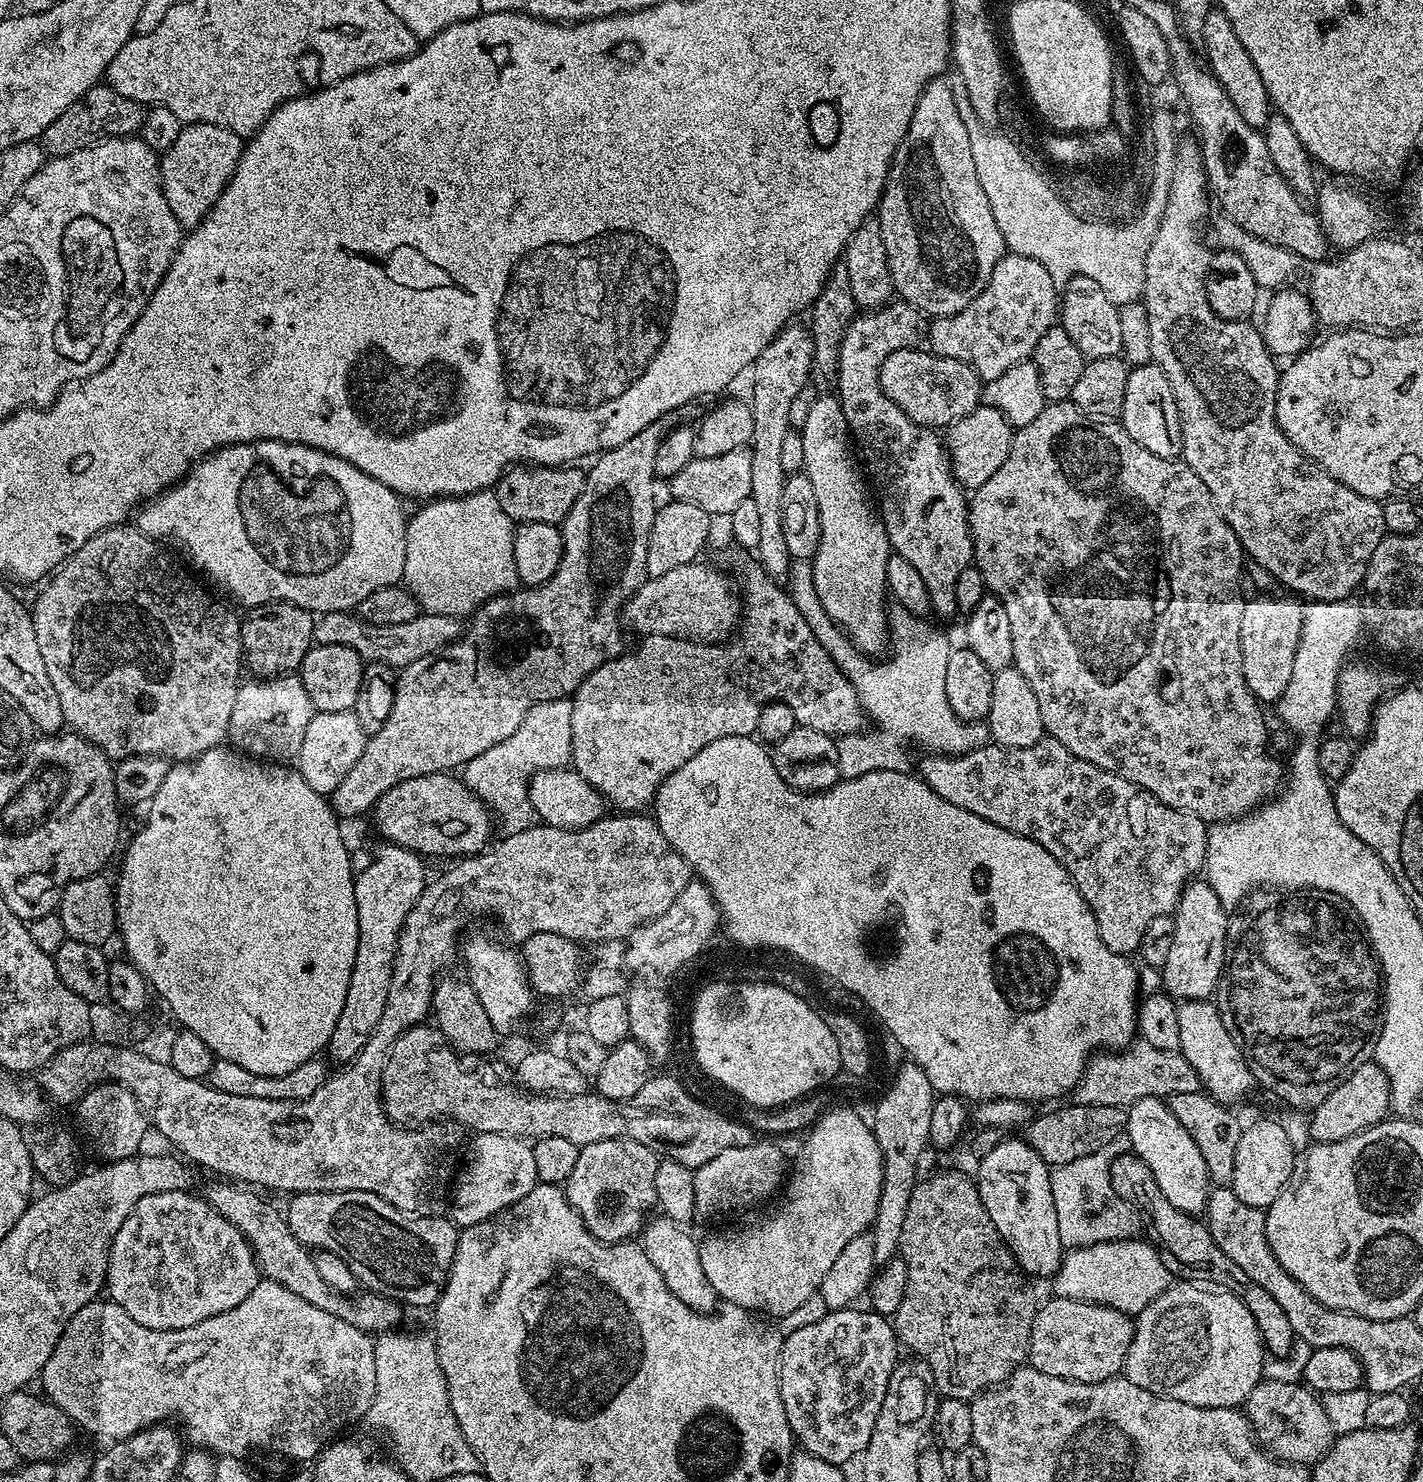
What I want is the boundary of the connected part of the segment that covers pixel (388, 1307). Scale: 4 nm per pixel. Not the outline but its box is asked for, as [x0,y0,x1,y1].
[206,1182,405,1334]

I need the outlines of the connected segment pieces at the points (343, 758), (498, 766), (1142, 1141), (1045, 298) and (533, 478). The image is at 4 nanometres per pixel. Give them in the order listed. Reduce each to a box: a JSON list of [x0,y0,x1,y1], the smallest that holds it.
[[298,711,366,794],[462,699,572,836],[1126,1096,1210,1213],[926,254,1058,382],[494,463,585,526]]

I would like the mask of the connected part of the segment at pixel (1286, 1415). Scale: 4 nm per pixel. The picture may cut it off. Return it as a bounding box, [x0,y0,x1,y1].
[1246,1379,1334,1466]

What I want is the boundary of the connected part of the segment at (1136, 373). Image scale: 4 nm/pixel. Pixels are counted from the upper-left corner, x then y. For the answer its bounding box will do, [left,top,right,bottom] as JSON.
[1118,362,1183,459]

